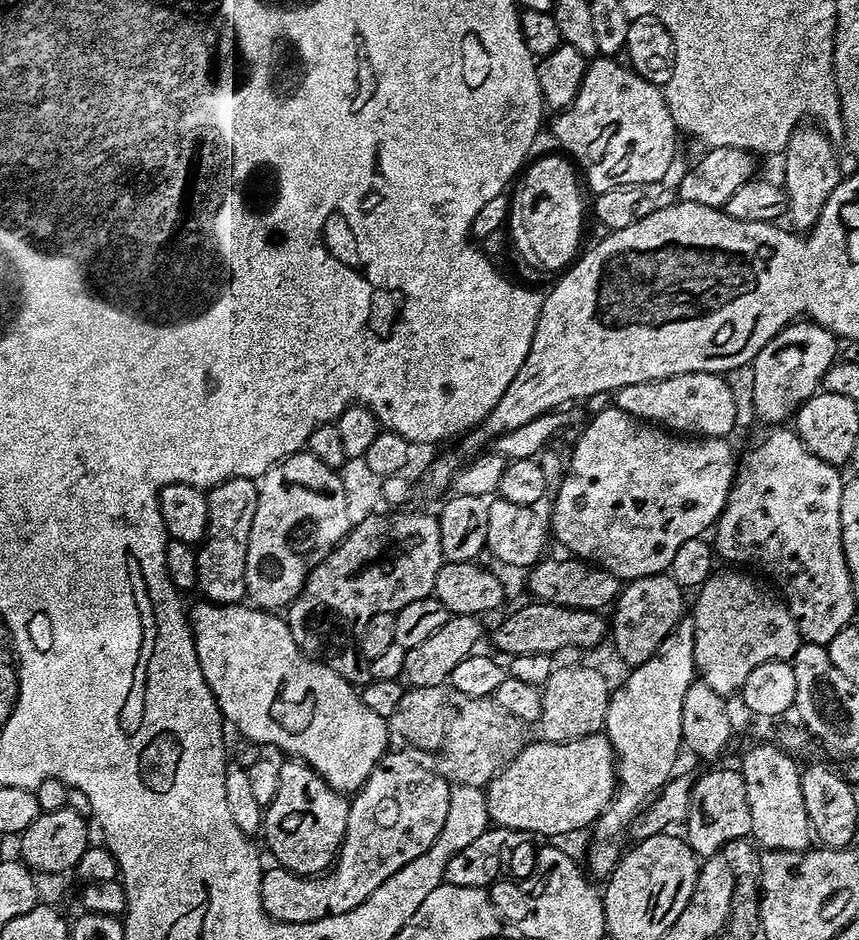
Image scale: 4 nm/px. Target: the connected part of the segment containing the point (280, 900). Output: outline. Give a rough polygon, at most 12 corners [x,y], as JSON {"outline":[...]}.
{"outline":[[379,760],[351,797],[331,869],[260,877],[262,910],[318,922],[364,906],[398,862],[384,862]]}

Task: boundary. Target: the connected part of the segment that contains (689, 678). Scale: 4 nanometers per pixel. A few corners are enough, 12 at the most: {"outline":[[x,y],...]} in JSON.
{"outline":[[680,620],[608,698],[617,785],[589,869],[672,779],[682,698],[697,679],[695,622]]}

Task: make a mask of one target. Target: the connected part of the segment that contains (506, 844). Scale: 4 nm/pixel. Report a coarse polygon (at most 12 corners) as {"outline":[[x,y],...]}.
{"outline":[[490,826],[446,862],[444,883],[525,880],[533,837]]}

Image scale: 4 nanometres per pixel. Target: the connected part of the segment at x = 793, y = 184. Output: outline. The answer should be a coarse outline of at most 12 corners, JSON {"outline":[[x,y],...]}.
{"outline":[[822,129],[786,142],[782,187],[793,229],[813,228],[842,179]]}

